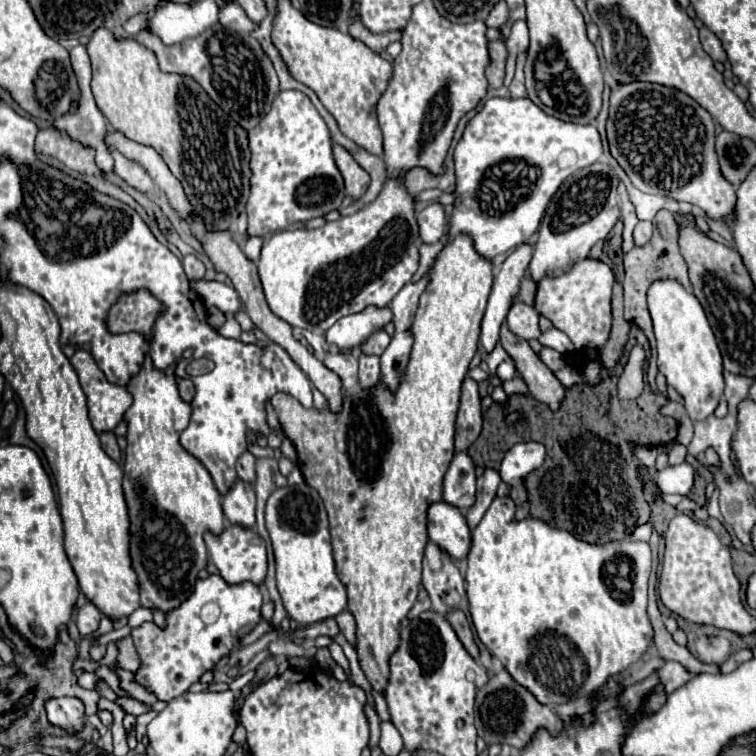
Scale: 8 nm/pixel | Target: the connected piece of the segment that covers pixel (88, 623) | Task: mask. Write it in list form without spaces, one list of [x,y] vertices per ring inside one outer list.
[[[83,603],[77,611],[77,629],[81,633],[81,637],[91,635],[99,629],[99,621],[101,621],[101,613],[97,607],[93,607],[91,603]]]

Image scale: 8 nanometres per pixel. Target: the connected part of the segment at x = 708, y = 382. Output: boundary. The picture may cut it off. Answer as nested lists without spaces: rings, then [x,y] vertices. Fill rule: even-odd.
[[[655,281],[647,293],[649,313],[657,337],[657,367],[681,397],[691,421],[701,421],[713,415],[725,391],[721,351],[709,327],[705,311],[697,297],[683,289],[677,281]]]

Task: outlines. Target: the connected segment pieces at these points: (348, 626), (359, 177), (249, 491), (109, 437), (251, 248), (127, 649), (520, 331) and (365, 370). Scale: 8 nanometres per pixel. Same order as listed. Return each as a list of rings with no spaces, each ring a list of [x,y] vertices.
[[[345,609],[343,613],[339,613],[339,615],[335,617],[335,621],[337,621],[341,633],[347,637],[347,641],[349,641],[353,647],[357,647],[357,637],[355,637],[355,619],[353,619],[353,615]]]
[[[333,145],[333,155],[335,155],[335,163],[345,179],[345,193],[351,199],[361,199],[369,187],[369,181],[371,181],[367,171],[341,145]]]
[[[239,481],[223,497],[223,513],[229,523],[239,523],[239,527],[255,527],[255,491],[251,483]]]
[[[101,433],[99,439],[101,439],[103,451],[105,451],[113,461],[119,461],[119,459],[121,459],[121,451],[119,451],[119,445],[117,445],[115,435],[113,435],[113,433]]]
[[[247,237],[245,245],[243,245],[243,253],[247,255],[247,259],[251,259],[253,263],[257,263],[261,247],[263,247],[263,239],[261,237]]]
[[[127,637],[127,639],[119,641],[117,645],[119,645],[119,663],[121,663],[121,667],[135,673],[141,667],[141,663],[139,663],[139,653],[135,651],[133,639]]]
[[[515,301],[513,307],[511,307],[511,311],[509,311],[509,315],[507,315],[509,329],[515,335],[519,335],[519,337],[523,337],[527,341],[529,339],[537,339],[541,335],[537,321],[539,321],[537,311],[533,307],[521,303],[521,301]]]
[[[365,355],[359,361],[359,383],[365,391],[379,385],[379,357]]]

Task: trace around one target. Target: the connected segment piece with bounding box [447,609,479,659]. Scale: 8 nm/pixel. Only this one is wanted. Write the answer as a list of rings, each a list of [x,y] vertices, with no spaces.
[[[455,609],[455,611],[449,611],[447,613],[447,621],[451,623],[451,627],[453,627],[453,631],[457,633],[457,637],[459,637],[459,641],[463,643],[463,647],[477,659],[477,645],[475,645],[475,641],[473,641],[473,633],[471,633],[471,627],[469,627],[469,623],[467,623],[467,617],[465,617],[465,613],[461,611],[461,609]]]

